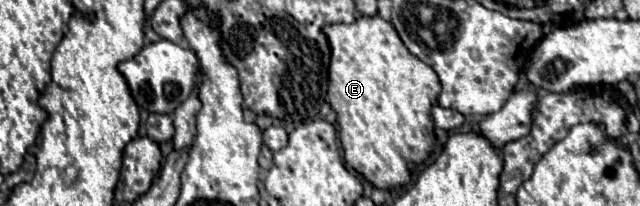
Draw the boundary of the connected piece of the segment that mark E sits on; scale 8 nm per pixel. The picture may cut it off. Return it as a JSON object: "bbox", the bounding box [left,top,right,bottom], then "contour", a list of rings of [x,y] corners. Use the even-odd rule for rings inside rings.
{"bbox":[324,16,440,190],"contour":[[[362,16],[354,24],[332,24],[326,26],[324,32],[328,34],[332,48],[326,100],[338,114],[346,164],[362,174],[374,188],[390,190],[408,184],[412,178],[412,166],[422,164],[436,144],[434,122],[430,116],[432,104],[440,94],[440,80],[436,72],[432,72],[432,68],[428,68],[422,60],[416,60],[416,56],[400,44],[400,36],[396,36],[392,24],[380,16]]]}

